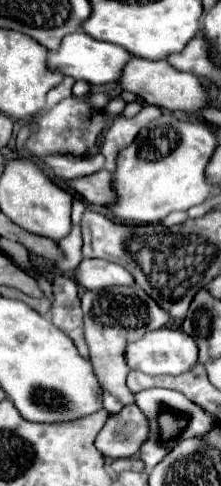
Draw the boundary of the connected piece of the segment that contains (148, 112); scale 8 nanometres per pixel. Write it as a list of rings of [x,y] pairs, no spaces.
[[[144,105],[142,111],[138,115],[134,115],[132,119],[126,119],[122,115],[118,115],[114,119],[112,127],[108,127],[108,131],[104,132],[101,144],[101,153],[106,157],[106,169],[110,173],[114,171],[114,161],[116,161],[116,155],[120,153],[120,149],[128,147],[140,133],[140,129],[146,127],[152,119],[158,119],[160,115],[162,115],[162,111],[158,107]]]

